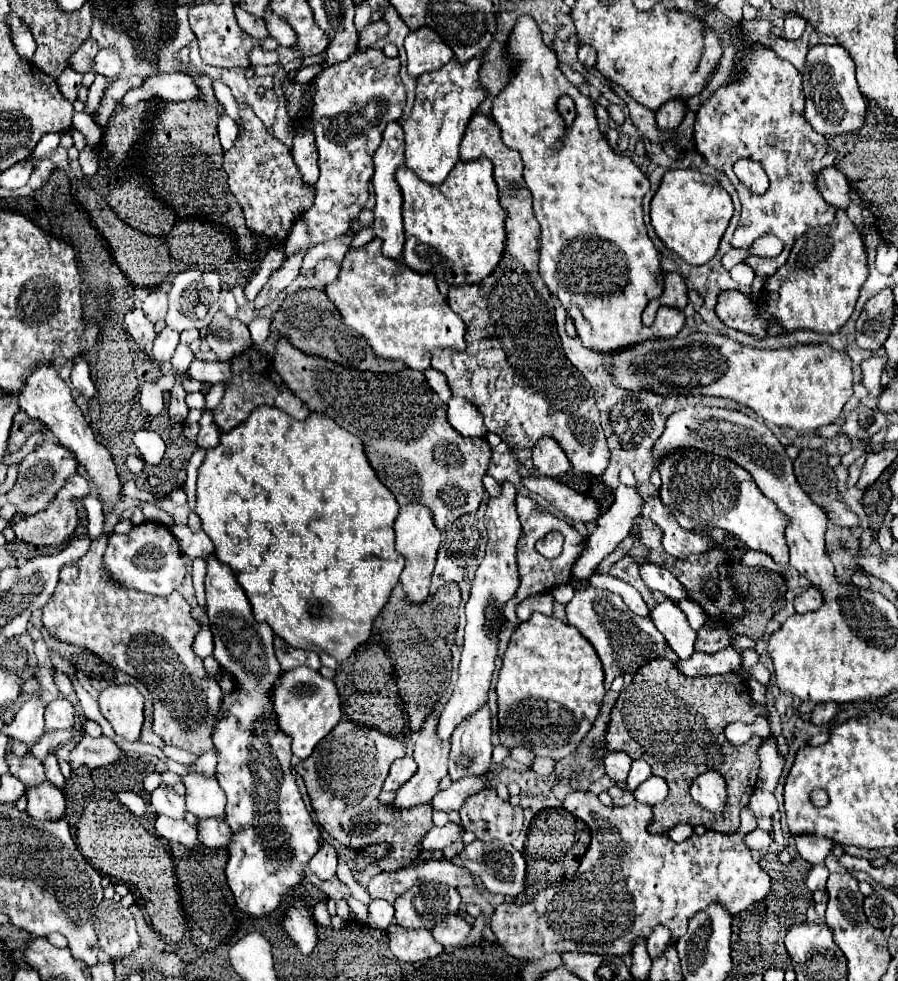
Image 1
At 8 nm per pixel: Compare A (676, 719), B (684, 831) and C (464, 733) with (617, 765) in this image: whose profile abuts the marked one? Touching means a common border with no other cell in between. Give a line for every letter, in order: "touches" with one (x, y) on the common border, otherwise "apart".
A: touches (620, 751)
B: apart
C: apart

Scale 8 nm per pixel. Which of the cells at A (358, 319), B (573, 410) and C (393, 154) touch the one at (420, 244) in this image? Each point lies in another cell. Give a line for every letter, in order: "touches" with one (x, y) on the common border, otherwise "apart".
A: touches (418, 271)
B: touches (504, 220)
C: touches (401, 209)

